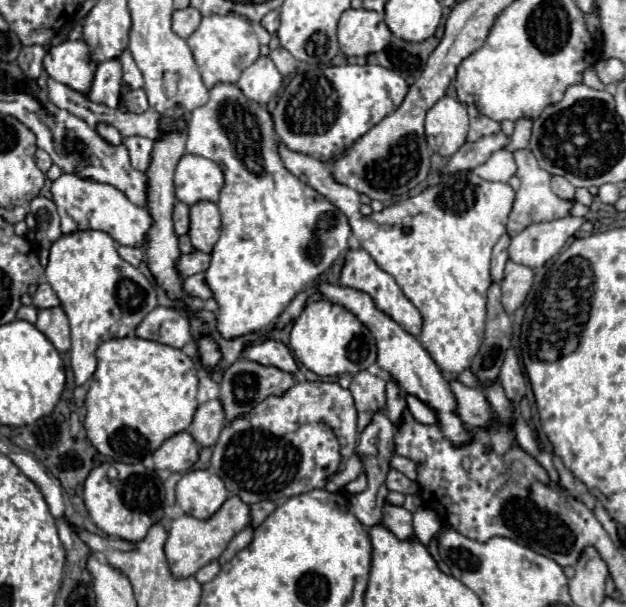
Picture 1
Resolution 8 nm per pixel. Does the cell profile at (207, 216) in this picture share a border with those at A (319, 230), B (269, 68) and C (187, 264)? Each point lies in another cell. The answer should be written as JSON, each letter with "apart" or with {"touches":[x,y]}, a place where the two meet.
{"A":{"touches":[220,227]},"B":"apart","C":{"touches":[201,251]}}

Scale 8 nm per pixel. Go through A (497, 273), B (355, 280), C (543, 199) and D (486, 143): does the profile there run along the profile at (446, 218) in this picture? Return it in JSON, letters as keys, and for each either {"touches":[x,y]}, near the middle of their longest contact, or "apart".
{"A":{"touches":[491,256]},"B":{"touches":[395,282]},"C":{"touches":[509,213]},"D":{"touches":[459,171]}}

